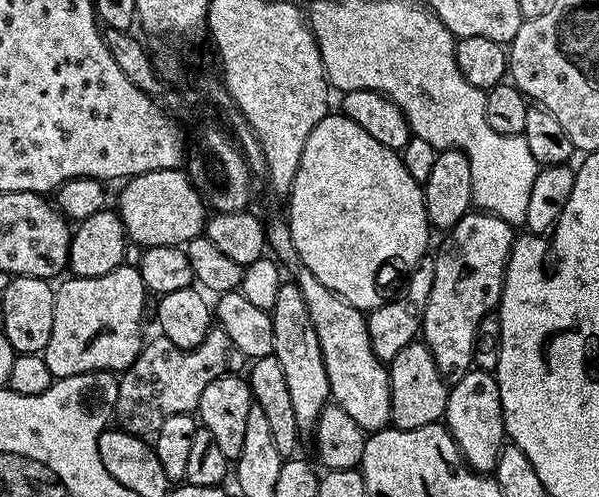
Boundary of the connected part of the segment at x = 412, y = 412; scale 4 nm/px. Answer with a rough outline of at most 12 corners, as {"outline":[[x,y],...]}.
{"outline":[[422,340],[389,364],[391,422],[412,430],[447,412],[448,383]]}

